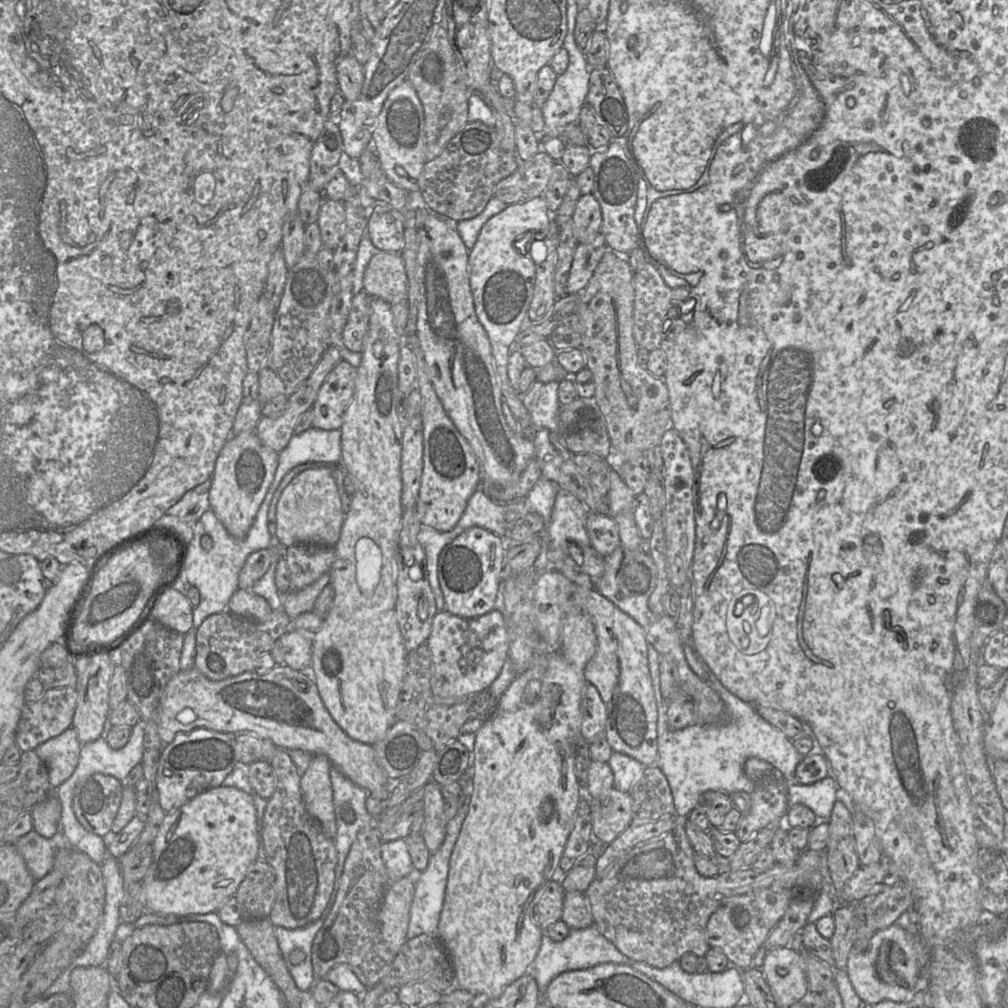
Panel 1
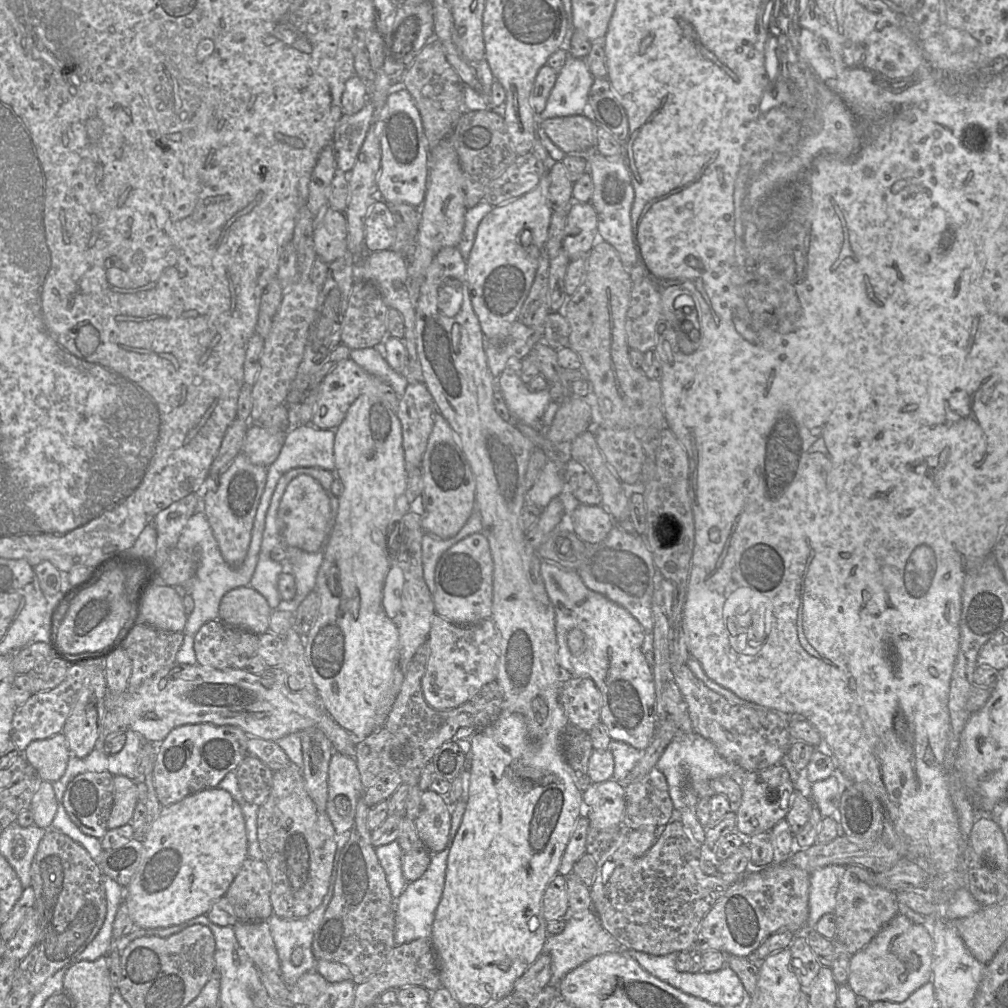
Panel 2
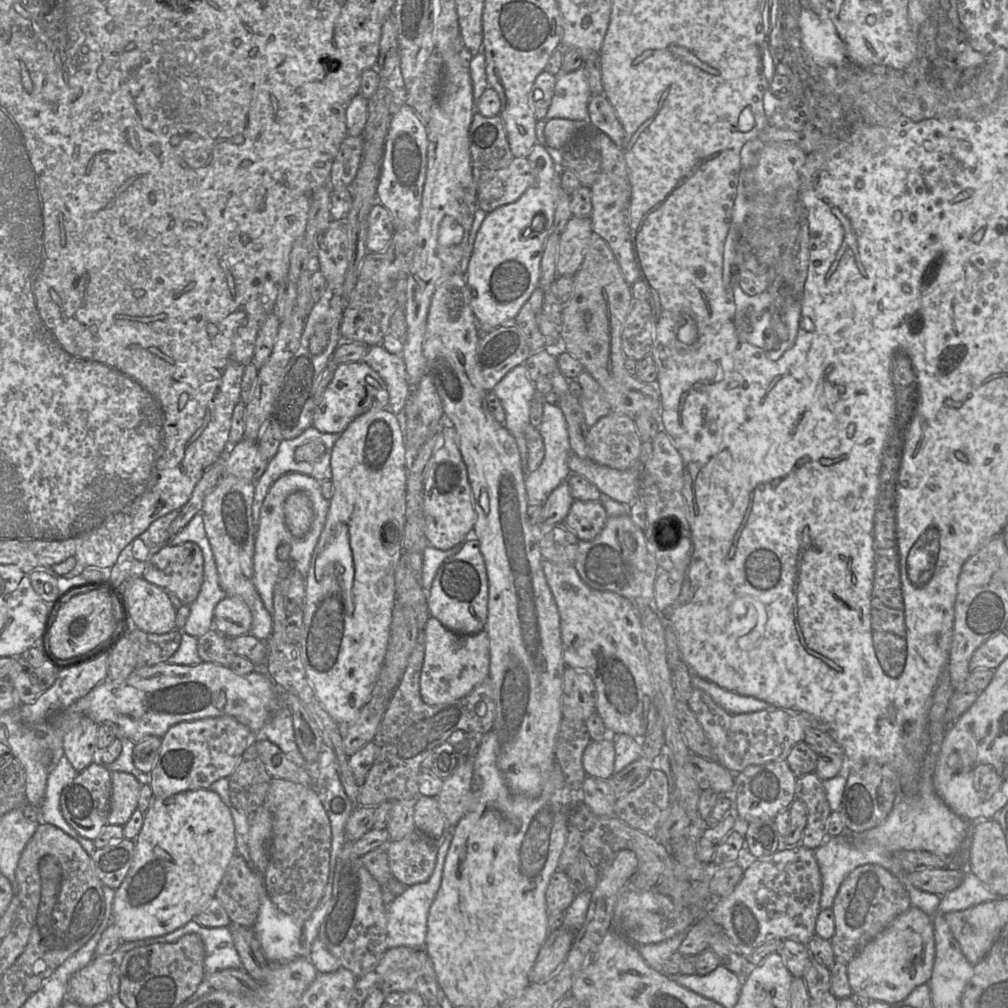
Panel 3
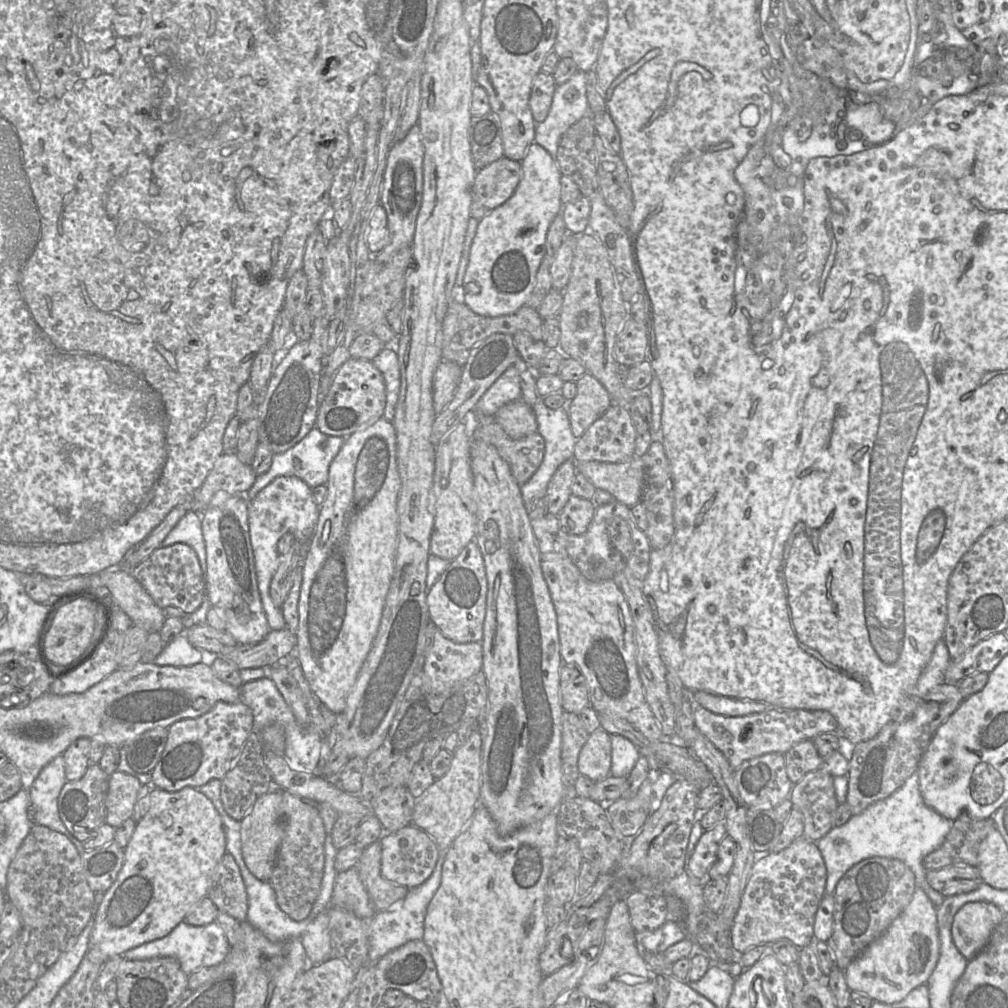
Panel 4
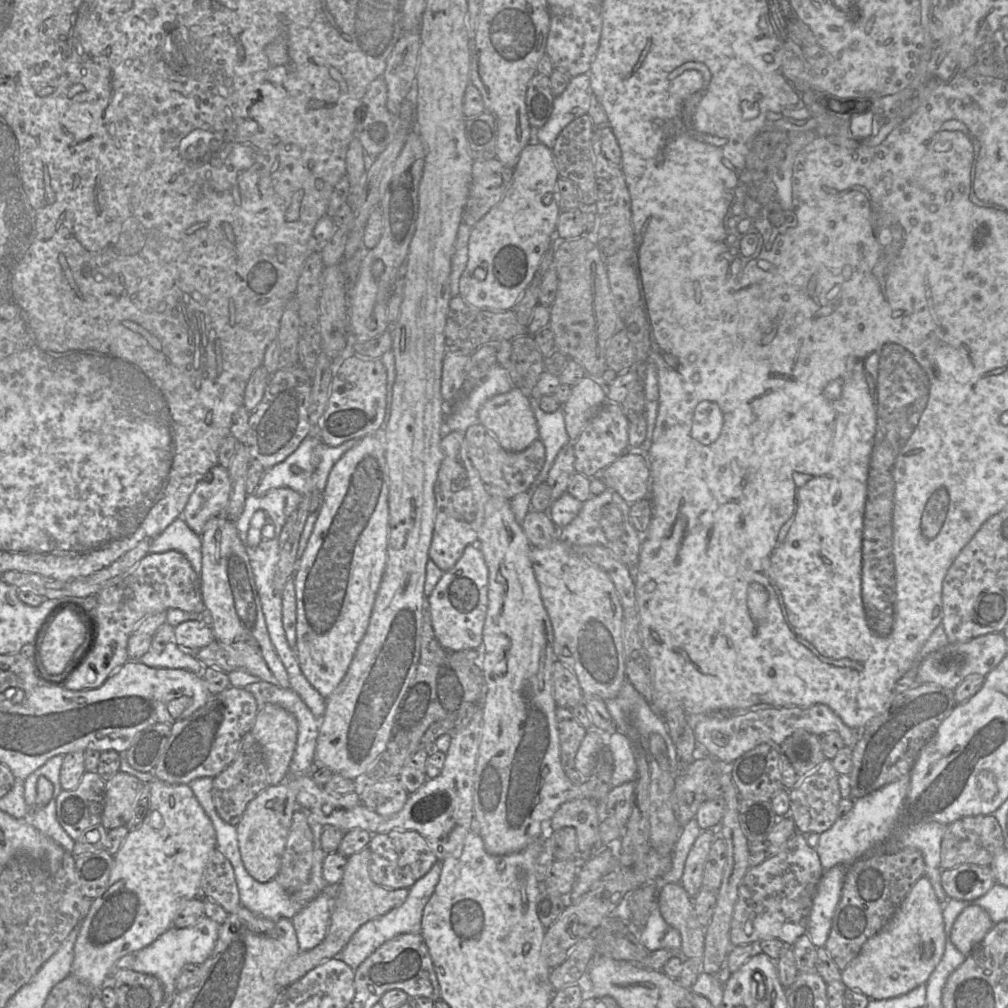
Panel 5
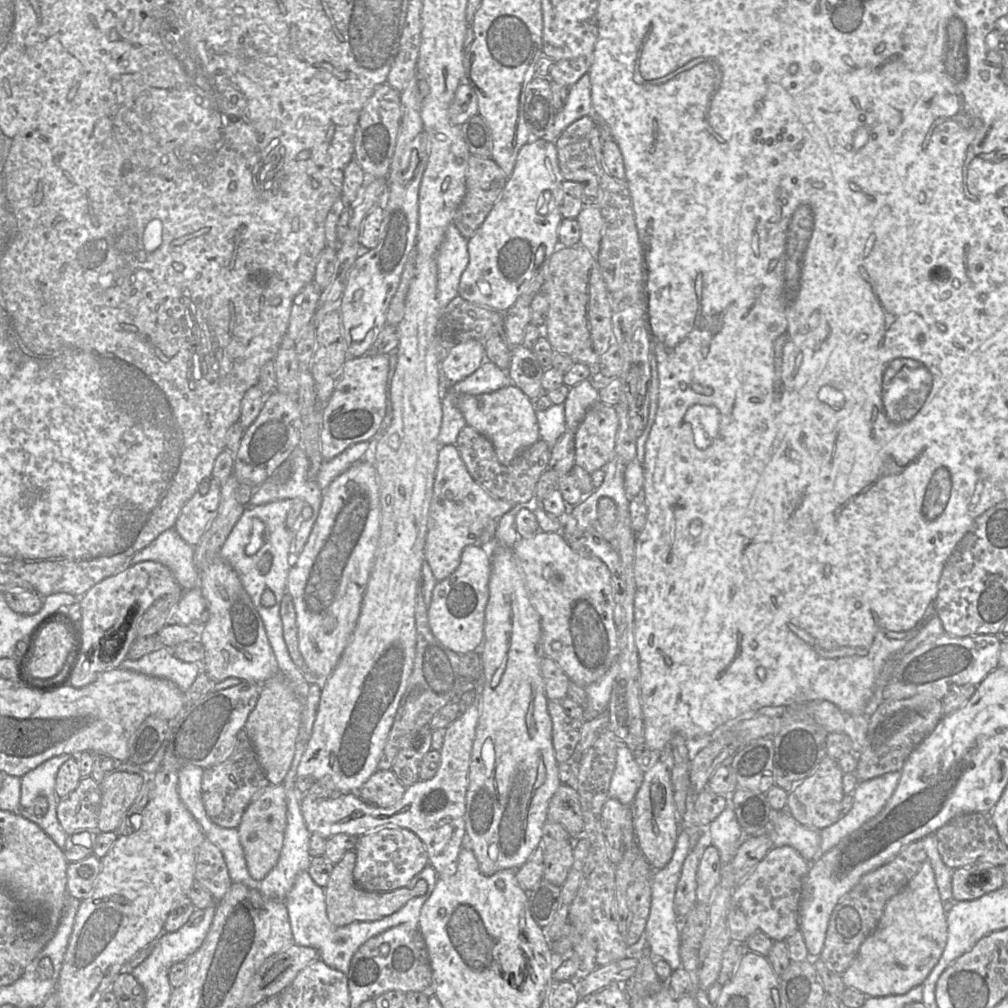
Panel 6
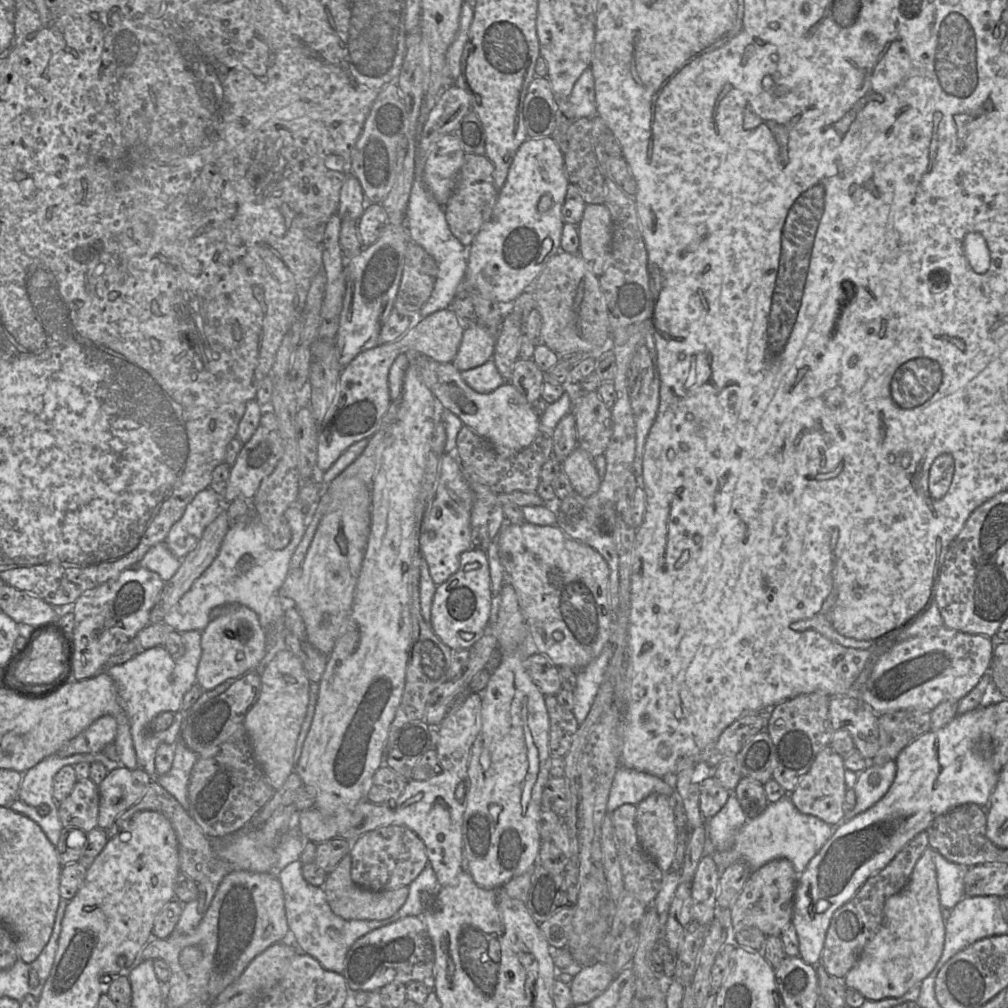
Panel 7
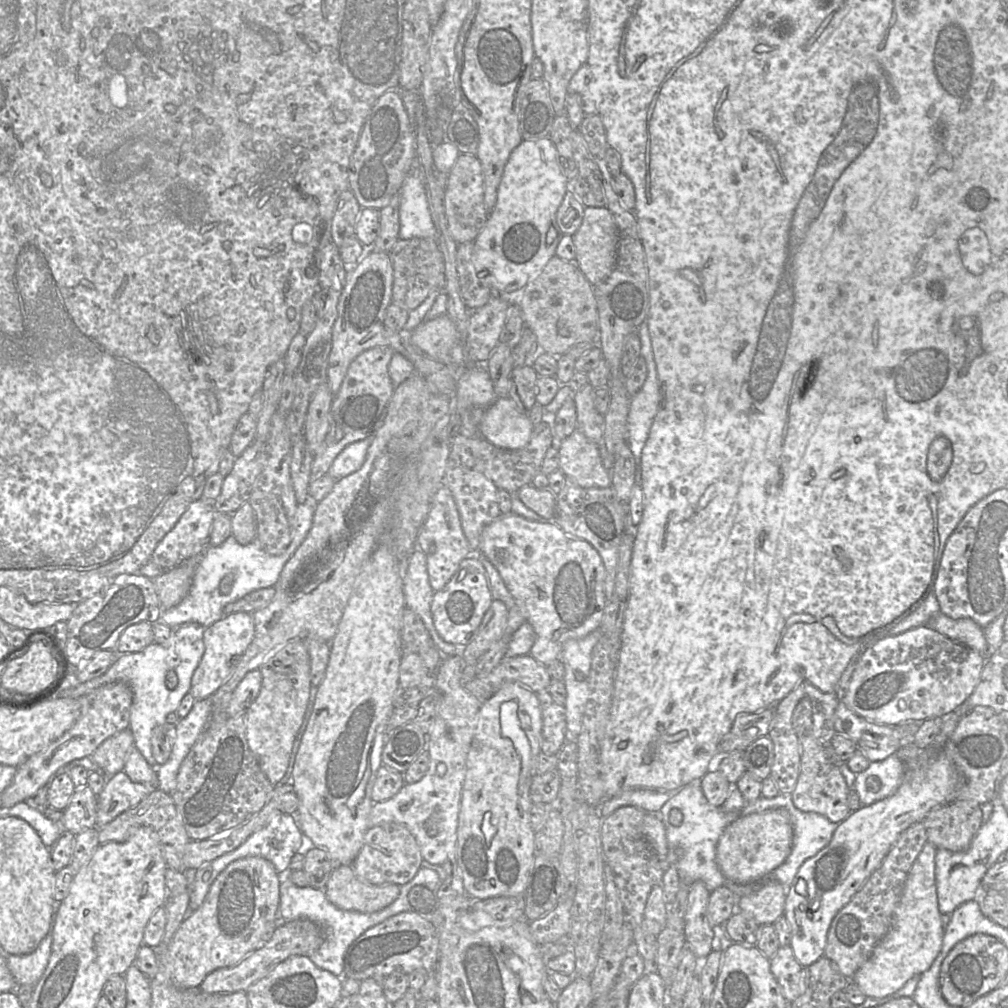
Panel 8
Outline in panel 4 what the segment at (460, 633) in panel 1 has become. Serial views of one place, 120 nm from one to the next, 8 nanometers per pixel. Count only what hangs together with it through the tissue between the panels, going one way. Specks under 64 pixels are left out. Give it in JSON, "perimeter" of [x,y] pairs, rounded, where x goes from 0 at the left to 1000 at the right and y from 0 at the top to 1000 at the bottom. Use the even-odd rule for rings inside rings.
{"perimeter":[[[433,623],[420,666],[429,688],[437,688],[478,666],[478,655],[477,637],[451,638]]]}

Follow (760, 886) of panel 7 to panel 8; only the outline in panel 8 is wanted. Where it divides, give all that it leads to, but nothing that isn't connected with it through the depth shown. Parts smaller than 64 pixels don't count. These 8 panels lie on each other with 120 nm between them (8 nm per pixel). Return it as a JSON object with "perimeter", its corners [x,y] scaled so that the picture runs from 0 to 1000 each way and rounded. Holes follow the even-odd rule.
{"perimeter":[[[762,873],[752,884],[732,891],[731,903],[744,907],[752,918],[768,917],[778,908],[780,889],[781,880],[771,873]]]}

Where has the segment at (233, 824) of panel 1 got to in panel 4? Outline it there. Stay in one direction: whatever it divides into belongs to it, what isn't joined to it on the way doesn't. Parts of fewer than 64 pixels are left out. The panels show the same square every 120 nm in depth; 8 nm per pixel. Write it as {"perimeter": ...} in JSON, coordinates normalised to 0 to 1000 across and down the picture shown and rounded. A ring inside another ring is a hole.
{"perimeter":[[[154,781],[149,786],[146,807],[135,817],[123,842],[123,856],[111,879],[104,885],[93,909],[89,939],[97,939],[107,950],[167,928],[200,891],[206,890],[213,861],[224,844],[219,810],[209,794],[192,781],[167,786]]]}

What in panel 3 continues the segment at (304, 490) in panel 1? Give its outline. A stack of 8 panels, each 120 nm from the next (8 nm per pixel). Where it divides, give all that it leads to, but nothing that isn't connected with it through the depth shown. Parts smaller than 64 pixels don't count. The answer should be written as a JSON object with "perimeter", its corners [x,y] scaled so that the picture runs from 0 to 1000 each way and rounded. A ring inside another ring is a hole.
{"perimeter":[[[295,487],[286,492],[282,500],[283,520],[294,534],[301,534],[307,528],[312,516],[312,505],[306,491]]]}

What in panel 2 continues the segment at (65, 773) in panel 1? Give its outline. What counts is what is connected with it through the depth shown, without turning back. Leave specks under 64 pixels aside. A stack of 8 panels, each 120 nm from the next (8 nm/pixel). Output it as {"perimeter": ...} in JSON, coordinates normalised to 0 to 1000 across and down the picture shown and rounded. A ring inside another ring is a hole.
{"perimeter":[[[61,726],[46,733],[32,735],[23,748],[42,774],[53,777],[64,767],[69,743]]]}

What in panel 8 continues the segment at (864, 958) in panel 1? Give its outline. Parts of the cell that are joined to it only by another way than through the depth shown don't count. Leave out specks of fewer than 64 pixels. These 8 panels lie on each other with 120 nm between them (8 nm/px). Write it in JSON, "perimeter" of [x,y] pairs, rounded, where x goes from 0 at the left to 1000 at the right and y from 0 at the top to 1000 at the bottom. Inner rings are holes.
{"perimeter":[[[921,834],[917,838],[902,864],[881,926],[868,938],[861,952],[843,972],[859,989],[876,990],[887,986],[904,970],[920,963],[934,943],[937,920],[929,883],[928,847],[930,842]]]}

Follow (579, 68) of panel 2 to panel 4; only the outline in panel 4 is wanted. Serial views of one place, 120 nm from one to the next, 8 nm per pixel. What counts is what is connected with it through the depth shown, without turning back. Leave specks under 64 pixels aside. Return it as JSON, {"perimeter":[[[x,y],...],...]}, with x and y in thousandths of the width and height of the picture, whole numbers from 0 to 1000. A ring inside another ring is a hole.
{"perimeter":[[[573,69],[563,80],[552,84],[542,118],[532,122],[530,141],[552,158],[559,133],[582,112],[581,71]]]}

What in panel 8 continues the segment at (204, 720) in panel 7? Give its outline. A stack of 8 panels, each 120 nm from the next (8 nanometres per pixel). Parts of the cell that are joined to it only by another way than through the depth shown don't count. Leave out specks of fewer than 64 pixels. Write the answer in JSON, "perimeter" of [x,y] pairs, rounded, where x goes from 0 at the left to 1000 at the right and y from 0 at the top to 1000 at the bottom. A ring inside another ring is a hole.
{"perimeter":[[[257,664],[246,667],[233,685],[223,702],[226,712],[243,709],[247,700],[255,692],[260,681],[260,669]]]}

